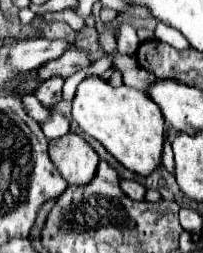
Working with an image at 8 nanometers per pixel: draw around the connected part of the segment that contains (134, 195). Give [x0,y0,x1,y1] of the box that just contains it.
[120,179,146,201]

